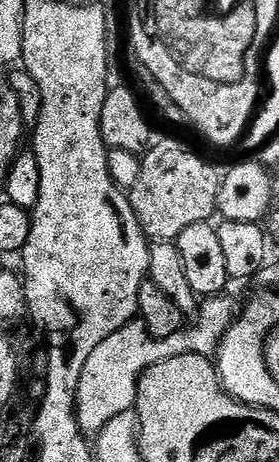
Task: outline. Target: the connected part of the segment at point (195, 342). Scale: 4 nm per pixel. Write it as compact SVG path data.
M211 295L199 302L193 322L185 324L172 337L158 339L147 332L141 318L135 317L128 325L122 326L112 335L100 341L84 363L77 382L77 413L78 427L83 434L95 436L104 425L116 417L116 413L128 412L135 408L138 398L138 381L140 375L153 364L170 360L172 357L198 355L206 358L215 356L218 347L228 329L235 322L240 310L240 301L230 295Z

